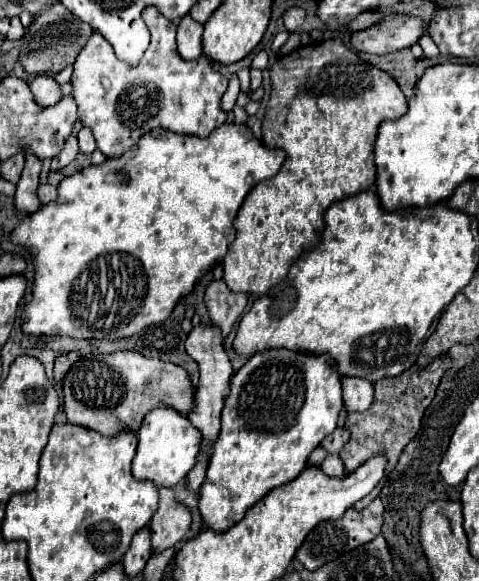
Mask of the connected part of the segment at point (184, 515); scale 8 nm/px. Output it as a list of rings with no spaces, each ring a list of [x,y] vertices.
[[[159,488],[159,510],[151,518],[151,550],[159,554],[179,544],[191,526],[191,514],[185,506],[175,502],[169,488]]]

